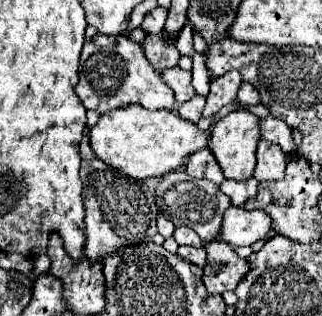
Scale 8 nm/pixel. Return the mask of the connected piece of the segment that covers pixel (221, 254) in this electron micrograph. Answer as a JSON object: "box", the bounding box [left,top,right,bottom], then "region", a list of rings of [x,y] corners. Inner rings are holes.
{"box":[203,241,249,293],"region":[[[211,241],[207,243],[207,265],[205,265],[205,275],[203,283],[209,293],[225,293],[225,291],[235,291],[237,283],[247,275],[249,263],[241,259],[227,243],[221,241]]]}

